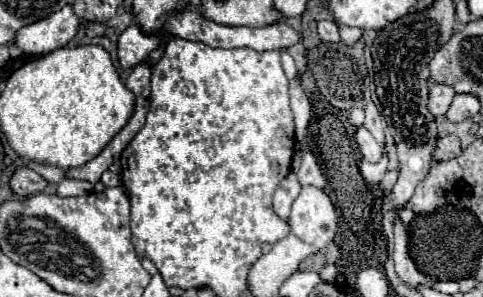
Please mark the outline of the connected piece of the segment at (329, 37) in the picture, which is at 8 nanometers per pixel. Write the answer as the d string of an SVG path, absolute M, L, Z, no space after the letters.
M319 21L317 31L319 31L319 37L327 43L337 43L339 41L339 29L333 21Z

